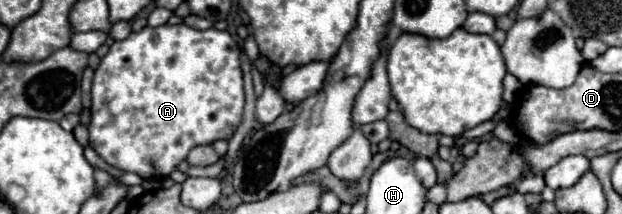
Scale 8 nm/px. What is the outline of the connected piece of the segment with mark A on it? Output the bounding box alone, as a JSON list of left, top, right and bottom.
[90,25,244,179]

